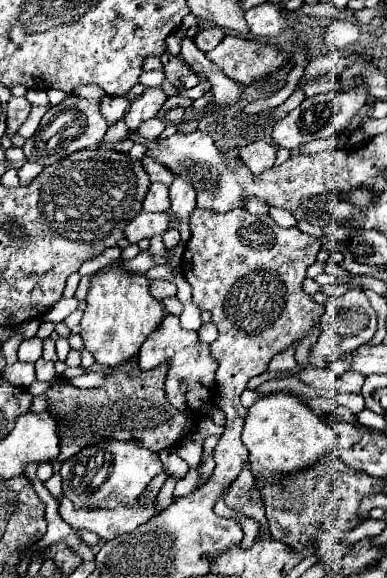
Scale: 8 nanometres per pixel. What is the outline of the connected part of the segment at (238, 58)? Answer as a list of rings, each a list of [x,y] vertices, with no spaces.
[[[227,34],[219,46],[209,50],[207,58],[243,86],[261,76],[273,74],[285,64],[285,58],[277,52],[277,48],[233,34]]]

